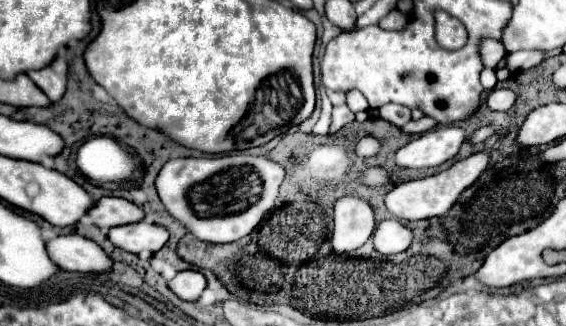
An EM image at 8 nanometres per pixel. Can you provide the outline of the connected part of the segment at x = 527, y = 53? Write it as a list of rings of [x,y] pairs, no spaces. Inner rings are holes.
[[[521,50],[507,54],[507,70],[509,72],[519,72],[519,70],[529,70],[539,66],[543,60],[547,60],[547,52],[543,50]]]

